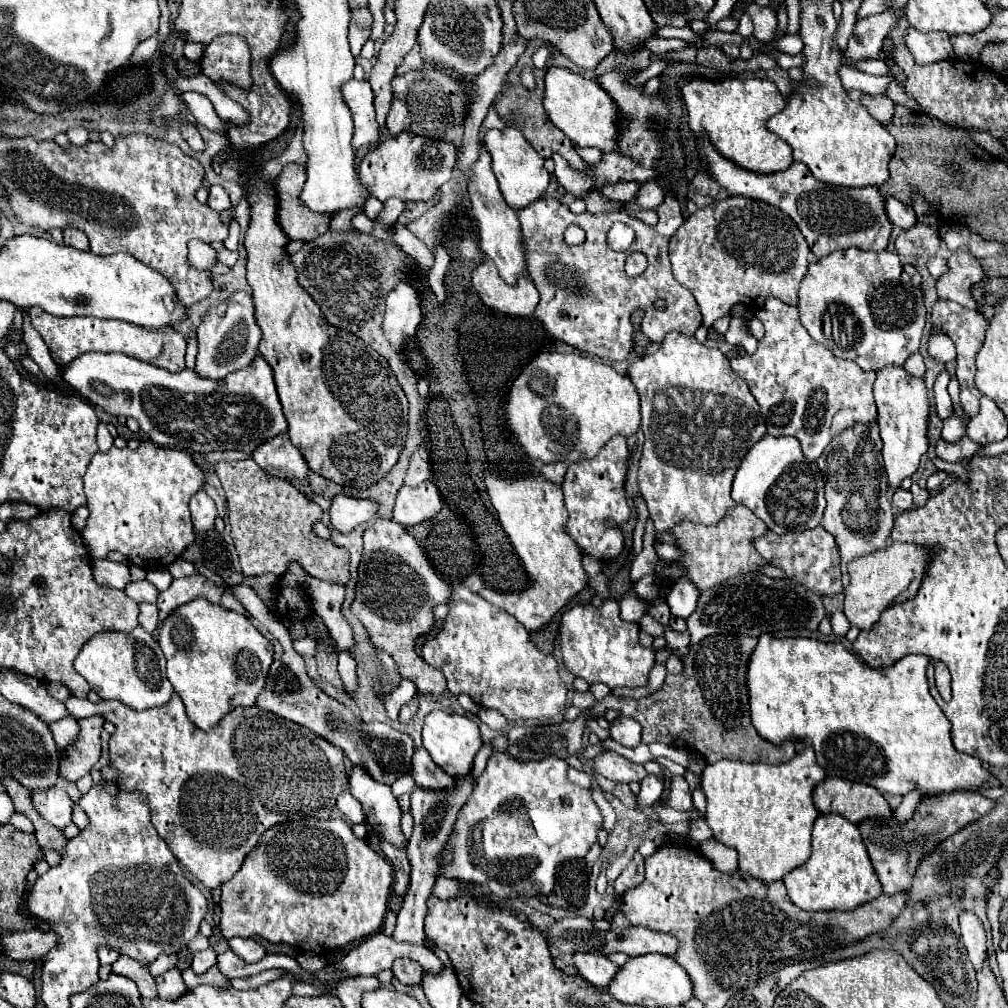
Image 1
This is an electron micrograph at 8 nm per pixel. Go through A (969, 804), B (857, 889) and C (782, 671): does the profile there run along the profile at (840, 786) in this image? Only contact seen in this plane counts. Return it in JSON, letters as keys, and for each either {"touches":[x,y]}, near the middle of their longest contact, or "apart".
{"A":{"touches":[873,816]},"B":{"touches":[839,815]},"C":{"touches":[856,781]}}

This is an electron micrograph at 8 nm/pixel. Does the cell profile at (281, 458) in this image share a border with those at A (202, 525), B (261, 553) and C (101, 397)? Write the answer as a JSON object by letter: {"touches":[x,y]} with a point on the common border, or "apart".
{"A":"apart","B":{"touches":[270,473]},"C":{"touches":[267,441]}}

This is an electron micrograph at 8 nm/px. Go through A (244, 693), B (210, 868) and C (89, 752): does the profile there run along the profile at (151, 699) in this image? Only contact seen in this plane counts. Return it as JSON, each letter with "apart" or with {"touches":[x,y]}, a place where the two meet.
{"A":{"touches":[165,666]},"B":{"touches":[135,709]},"C":"apart"}

